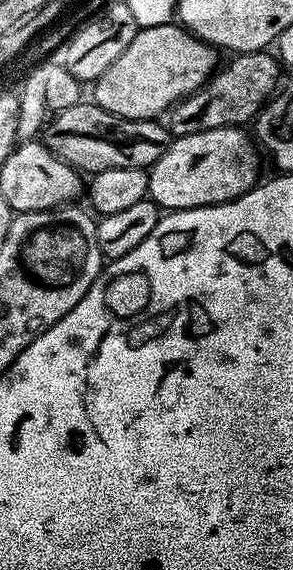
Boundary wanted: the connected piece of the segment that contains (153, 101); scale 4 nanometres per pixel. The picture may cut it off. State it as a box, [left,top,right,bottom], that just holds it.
[92,21,219,119]

